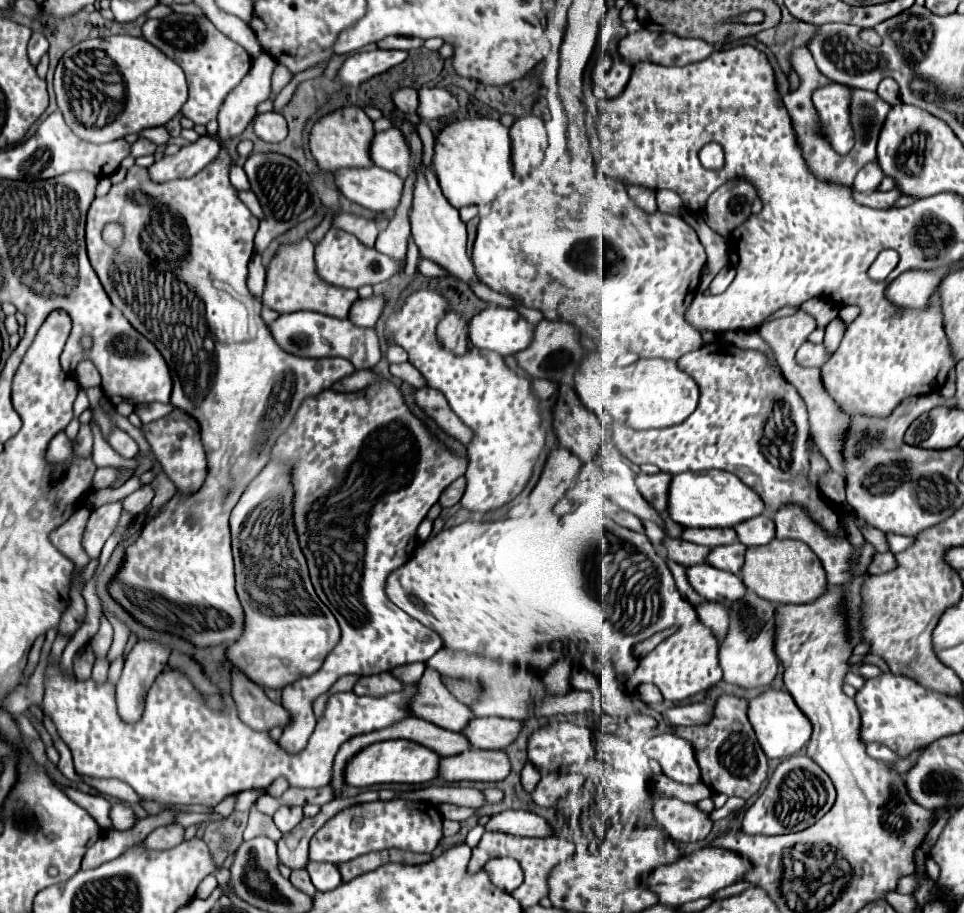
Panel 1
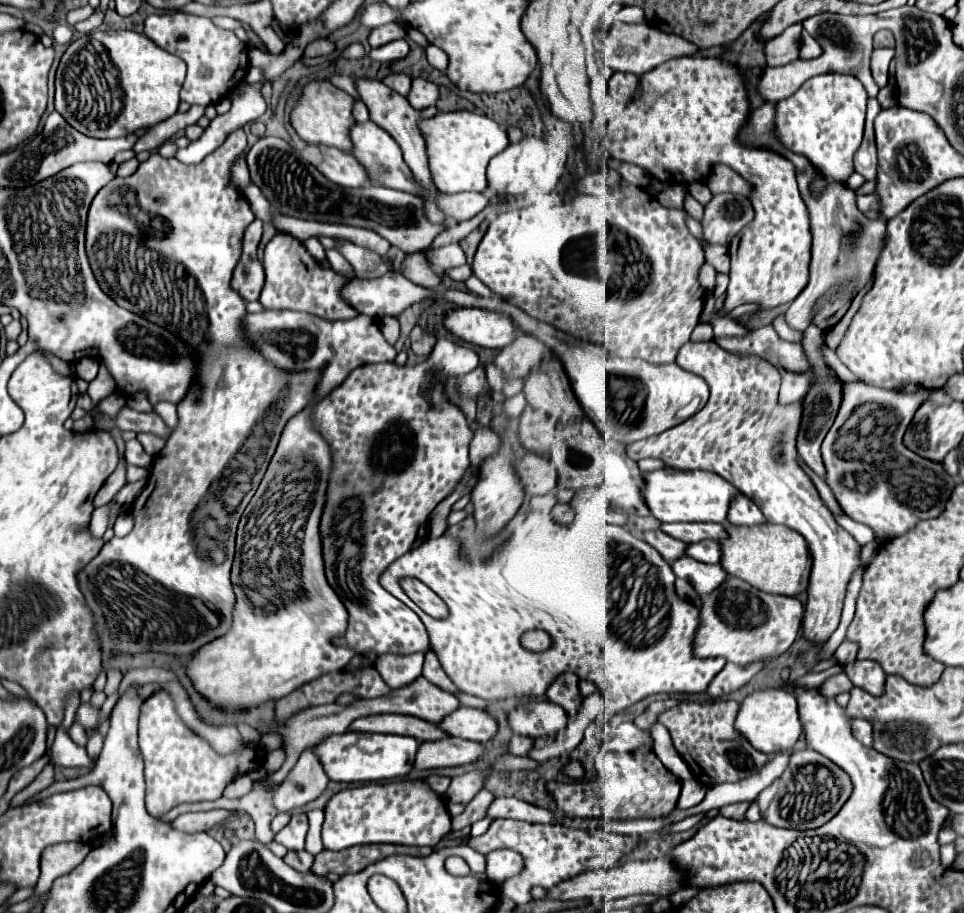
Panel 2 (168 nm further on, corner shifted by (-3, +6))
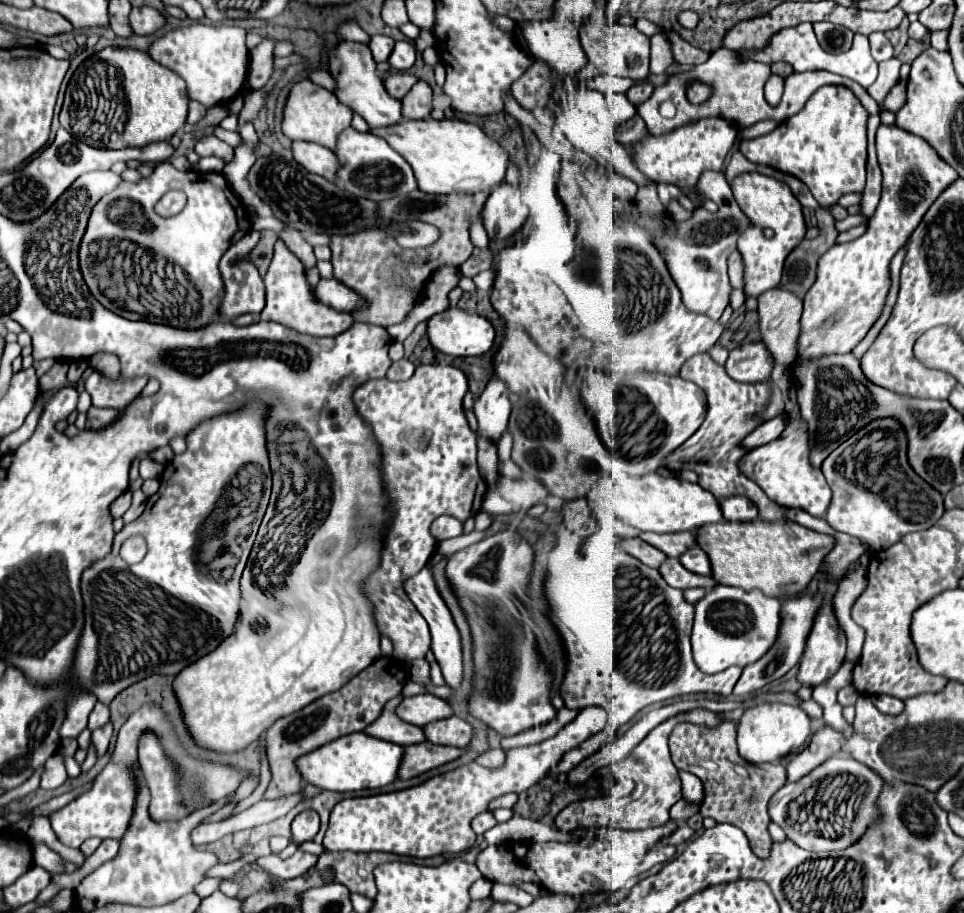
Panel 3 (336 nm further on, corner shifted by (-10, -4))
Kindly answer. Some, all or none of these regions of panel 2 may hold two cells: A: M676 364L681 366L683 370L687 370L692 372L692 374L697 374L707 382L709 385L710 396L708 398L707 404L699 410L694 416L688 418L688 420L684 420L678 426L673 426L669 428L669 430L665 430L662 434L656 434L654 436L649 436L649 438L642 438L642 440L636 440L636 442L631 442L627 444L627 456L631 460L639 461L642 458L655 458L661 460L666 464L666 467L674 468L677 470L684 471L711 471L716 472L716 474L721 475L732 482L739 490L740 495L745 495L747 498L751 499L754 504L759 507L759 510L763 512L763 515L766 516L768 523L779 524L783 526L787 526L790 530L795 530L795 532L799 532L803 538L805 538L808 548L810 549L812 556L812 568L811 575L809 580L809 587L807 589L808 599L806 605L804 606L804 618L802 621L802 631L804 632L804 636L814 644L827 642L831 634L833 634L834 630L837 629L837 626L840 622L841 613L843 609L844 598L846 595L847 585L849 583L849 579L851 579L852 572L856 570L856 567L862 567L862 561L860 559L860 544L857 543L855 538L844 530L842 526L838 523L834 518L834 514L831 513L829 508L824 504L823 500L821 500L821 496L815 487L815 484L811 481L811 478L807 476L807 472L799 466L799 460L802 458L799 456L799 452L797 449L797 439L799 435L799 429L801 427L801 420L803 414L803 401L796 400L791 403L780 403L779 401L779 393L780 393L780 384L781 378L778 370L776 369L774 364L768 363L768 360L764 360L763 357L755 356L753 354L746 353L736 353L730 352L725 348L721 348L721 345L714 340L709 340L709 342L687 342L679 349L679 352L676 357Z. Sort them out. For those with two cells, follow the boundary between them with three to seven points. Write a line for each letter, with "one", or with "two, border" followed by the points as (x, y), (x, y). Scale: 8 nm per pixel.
A: one

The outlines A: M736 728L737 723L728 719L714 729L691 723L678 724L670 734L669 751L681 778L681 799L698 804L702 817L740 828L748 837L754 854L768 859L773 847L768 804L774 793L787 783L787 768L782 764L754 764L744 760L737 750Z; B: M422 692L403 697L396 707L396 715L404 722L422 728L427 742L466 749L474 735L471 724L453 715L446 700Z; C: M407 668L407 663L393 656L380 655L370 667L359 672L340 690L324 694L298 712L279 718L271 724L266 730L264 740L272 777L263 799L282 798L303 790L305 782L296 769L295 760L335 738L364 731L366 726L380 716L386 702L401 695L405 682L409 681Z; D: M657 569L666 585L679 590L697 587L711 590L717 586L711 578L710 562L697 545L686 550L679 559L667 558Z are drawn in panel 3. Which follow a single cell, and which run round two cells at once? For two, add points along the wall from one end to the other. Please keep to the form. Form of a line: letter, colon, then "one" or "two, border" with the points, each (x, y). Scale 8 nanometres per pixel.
A: two, border (679, 771), (683, 770), (692, 773), (701, 782), (702, 798), (699, 805)
B: two, border (453, 715), (429, 721), (421, 727)
C: one
D: two, border (679, 559), (679, 562), (690, 572), (710, 576)

